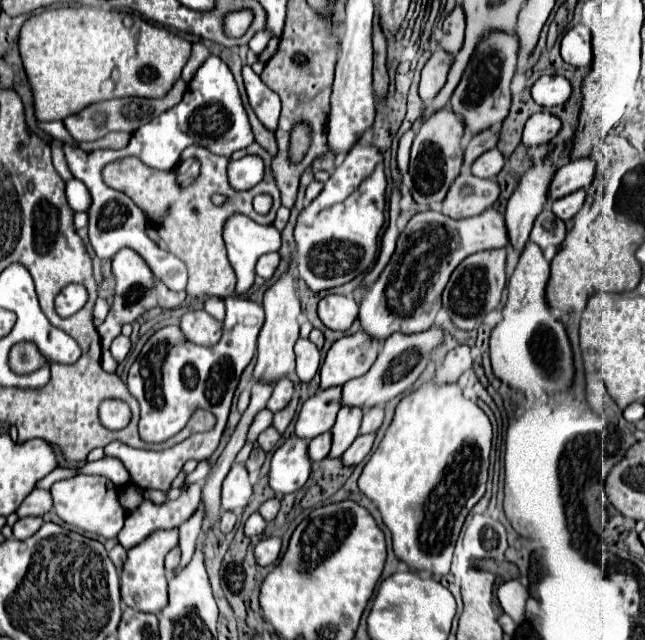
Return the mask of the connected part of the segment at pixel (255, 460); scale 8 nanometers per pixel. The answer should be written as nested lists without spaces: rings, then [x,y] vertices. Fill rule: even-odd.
[[[253,444],[253,450],[251,450],[251,456],[249,456],[249,460],[245,462],[245,468],[249,470],[249,472],[257,472],[261,466],[263,466],[263,462],[265,462],[265,452],[259,448],[259,444]]]

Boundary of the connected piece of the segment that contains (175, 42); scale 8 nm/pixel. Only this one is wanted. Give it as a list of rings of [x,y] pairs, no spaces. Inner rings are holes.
[[[57,8],[31,16],[19,34],[19,50],[35,94],[37,120],[63,120],[111,98],[163,98],[191,56],[191,42],[131,12]]]

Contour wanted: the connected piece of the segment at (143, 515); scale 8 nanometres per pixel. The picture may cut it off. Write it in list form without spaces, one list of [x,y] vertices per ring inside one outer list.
[[[187,484],[185,494],[181,494],[177,500],[165,500],[163,504],[155,504],[147,498],[137,510],[133,510],[127,516],[125,526],[119,532],[117,540],[125,548],[133,548],[155,530],[179,528],[195,514],[195,510],[199,508],[199,502],[201,502],[199,484]]]

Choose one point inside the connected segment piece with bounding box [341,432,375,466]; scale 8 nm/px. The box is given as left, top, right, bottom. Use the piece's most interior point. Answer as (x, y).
(361, 447)

